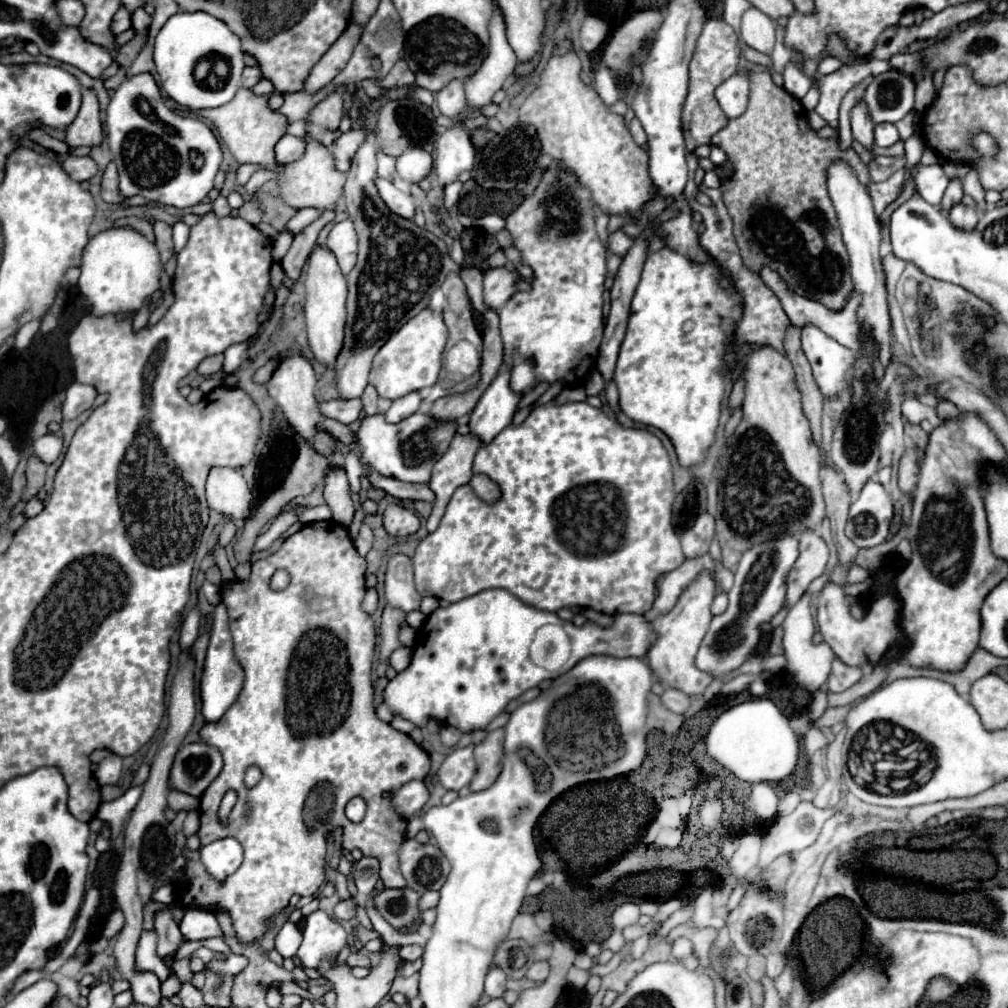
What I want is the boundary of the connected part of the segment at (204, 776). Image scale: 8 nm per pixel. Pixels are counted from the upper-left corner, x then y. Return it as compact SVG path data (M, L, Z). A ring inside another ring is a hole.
M203 741L181 745L171 767L169 785L189 795L203 795L211 781L221 773L223 757L219 749Z

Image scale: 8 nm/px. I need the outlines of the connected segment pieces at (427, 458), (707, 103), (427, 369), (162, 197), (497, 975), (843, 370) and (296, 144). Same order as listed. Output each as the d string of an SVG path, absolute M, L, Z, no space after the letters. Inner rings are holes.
M417 411L401 423L387 423L383 413L367 415L355 431L357 455L363 465L373 467L385 477L395 477L407 483L429 483L433 463L447 451L455 435L455 427L457 423L435 421L423 411Z
M709 19L697 41L697 49L689 65L689 95L683 107L683 133L689 151L709 143L711 135L715 135L719 129L723 129L723 125L727 125L729 119L719 109L719 103L715 101L715 89L723 81L727 81L727 77L737 73L739 57L741 57L741 49L735 31L723 19Z
M423 309L407 325L403 325L395 335L391 335L373 359L369 373L369 383L377 389L383 399L399 399L411 391L421 391L435 385L441 371L441 357L447 343L447 327L443 315L433 309Z
M139 73L139 75L127 77L113 91L113 97L107 107L105 125L107 125L107 145L113 153L113 161L119 169L119 193L123 197L141 195L147 201L183 209L183 207L197 205L213 189L213 179L215 179L215 173L219 171L219 165L223 159L221 147L219 147L215 135L203 121L183 117L183 115L177 115L175 111L167 109L161 99L161 91L151 73Z
M497 967L497 969L491 969L485 977L485 997L489 999L495 999L495 997L501 997L503 991L505 991L505 973Z
M815 325L801 329L801 343L813 367L815 381L825 397L835 397L845 387L849 387L855 363L851 349L839 345Z
M285 135L285 137L277 143L277 147L275 147L277 161L279 161L279 163L289 163L289 161L301 159L301 157L303 157L303 149L305 149L303 139L293 137L293 135Z

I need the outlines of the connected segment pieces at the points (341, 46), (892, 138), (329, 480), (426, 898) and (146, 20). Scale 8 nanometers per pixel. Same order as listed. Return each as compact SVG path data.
M351 21L349 27L347 27L347 31L343 31L343 35L331 45L331 49L319 59L319 63L307 75L307 81L303 83L303 91L305 93L317 93L327 83L331 83L331 79L349 61L355 45L357 45L357 41L361 39L361 33L363 33L363 29L357 23Z
M881 123L875 125L875 145L879 147L891 147L899 141L899 131L893 123Z
M331 469L325 477L325 501L331 507L333 513L333 521L349 527L355 515L355 507L351 501L351 493L349 493L349 481L343 469Z
M427 891L421 895L419 899L419 911L425 911L425 909L431 909L439 903L439 893L437 891Z
M137 9L131 17L132 27L137 33L145 33L151 25L151 17L145 13L145 9Z

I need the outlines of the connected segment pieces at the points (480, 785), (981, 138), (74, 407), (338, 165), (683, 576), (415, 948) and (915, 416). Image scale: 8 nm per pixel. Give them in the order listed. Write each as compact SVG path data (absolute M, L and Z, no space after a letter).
M503 729L491 731L481 745L475 747L477 773L471 781L471 791L483 791L495 783L499 777L503 761Z
M979 133L979 135L975 135L975 137L973 137L973 147L975 147L981 155L985 155L985 157L997 153L997 147L995 147L993 137L987 135L987 133Z
M71 383L67 387L67 399L63 403L63 417L65 419L75 419L81 411L89 409L97 397L95 387L91 385L81 385L81 383Z
M351 129L347 133L341 133L333 145L329 147L331 153L333 153L333 159L335 159L335 169L339 171L347 171L349 165L351 165L351 157L355 155L355 151L359 149L359 145L363 143L365 139L365 131L363 129Z
M709 555L697 557L697 559L689 559L689 561L691 561L691 563L685 561L681 567L677 567L675 571L671 571L671 573L667 573L667 575L661 577L661 579L665 579L667 583L661 581L659 585L667 585L667 587L658 589L656 585L656 599L652 609L643 615L643 617L647 617L647 621L653 621L659 613L671 609L673 603L677 601L677 597L681 595L681 591L695 579L695 575L697 575L701 569L709 569L709 571L713 573L713 567L715 567L715 565L713 565L713 561L711 561Z
M407 945L407 947L401 947L399 955L401 955L403 961L415 961L415 959L419 959L419 957L423 955L423 947L421 947L421 945Z
M905 399L903 413L905 413L905 419L913 425L919 425L923 419L927 419L933 427L939 427L945 423L945 419L941 419L933 407L923 405L919 399Z

